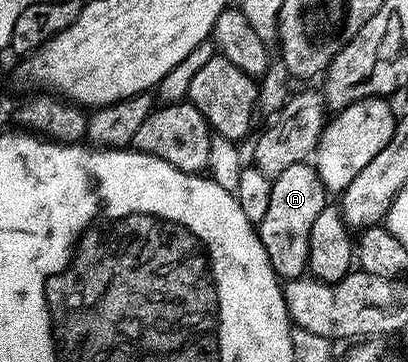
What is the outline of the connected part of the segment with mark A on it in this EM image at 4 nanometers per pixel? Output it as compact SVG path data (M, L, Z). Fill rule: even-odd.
M310 161L294 162L285 168L285 172L278 174L271 183L271 195L269 196L269 208L265 216L257 223L257 233L265 252L269 256L269 264L274 268L280 279L287 280L292 276L299 276L308 269L310 256L310 229L318 214L329 204L329 193L319 179L314 165Z

